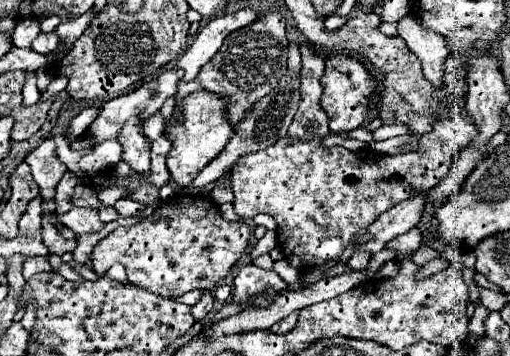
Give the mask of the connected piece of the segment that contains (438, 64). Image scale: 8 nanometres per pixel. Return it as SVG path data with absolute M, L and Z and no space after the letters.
M406 16L398 22L398 34L422 62L424 76L436 88L444 86L444 62L448 56L448 44L444 36L424 30L414 16Z

